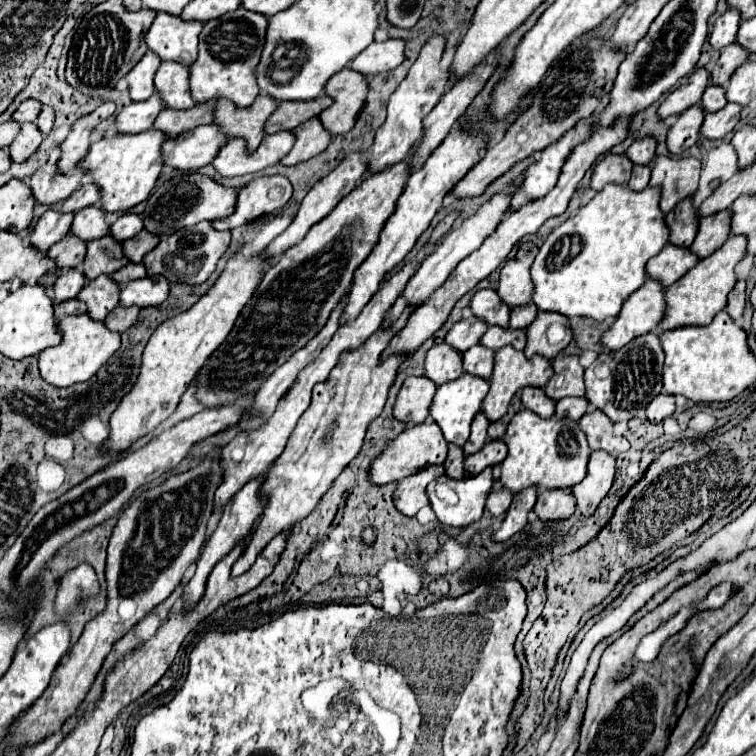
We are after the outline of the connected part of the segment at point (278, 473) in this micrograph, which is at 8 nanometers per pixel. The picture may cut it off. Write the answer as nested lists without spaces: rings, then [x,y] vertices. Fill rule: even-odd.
[[[409,307],[409,311],[405,311],[401,321],[389,327],[389,331],[377,331],[365,341],[365,345],[345,353],[345,357],[341,357],[341,363],[331,371],[329,379],[325,383],[315,385],[313,401],[305,411],[305,415],[301,417],[301,423],[297,423],[293,439],[289,439],[285,451],[273,461],[261,485],[259,497],[265,499],[267,503],[257,527],[251,531],[247,539],[243,555],[231,569],[235,577],[245,573],[255,563],[255,557],[265,549],[265,545],[273,537],[277,537],[279,533],[289,533],[295,525],[299,525],[299,521],[309,517],[317,509],[319,501],[329,491],[333,481],[339,477],[339,473],[359,453],[365,431],[369,423],[383,411],[389,387],[395,381],[399,365],[405,361],[405,357],[401,355],[391,355],[385,361],[381,361],[379,357],[393,339],[393,335],[405,327],[405,321],[413,309],[415,307]],[[329,427],[333,427],[329,443],[317,443],[317,439],[321,439],[321,435],[325,435]]]

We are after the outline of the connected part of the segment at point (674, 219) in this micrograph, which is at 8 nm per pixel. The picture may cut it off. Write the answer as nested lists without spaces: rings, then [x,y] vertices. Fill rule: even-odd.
[[[685,197],[677,207],[667,215],[667,223],[671,229],[671,243],[689,247],[699,231],[699,211],[693,205],[693,197]]]

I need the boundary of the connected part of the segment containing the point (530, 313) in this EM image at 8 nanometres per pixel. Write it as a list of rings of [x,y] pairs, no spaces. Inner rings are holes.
[[[533,303],[513,307],[513,309],[511,309],[509,327],[513,327],[513,329],[517,329],[517,327],[527,327],[527,325],[537,317],[537,311],[539,311],[539,309],[537,309]]]

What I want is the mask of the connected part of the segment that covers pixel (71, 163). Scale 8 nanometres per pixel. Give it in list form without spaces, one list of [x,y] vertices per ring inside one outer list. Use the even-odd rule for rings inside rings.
[[[105,101],[93,113],[83,115],[81,119],[75,121],[71,133],[61,143],[61,151],[63,153],[61,153],[61,159],[59,159],[59,171],[67,171],[69,173],[73,167],[77,167],[83,161],[83,157],[87,155],[89,145],[91,145],[91,133],[93,133],[93,129],[101,121],[109,119],[113,113],[115,113],[115,103]]]

